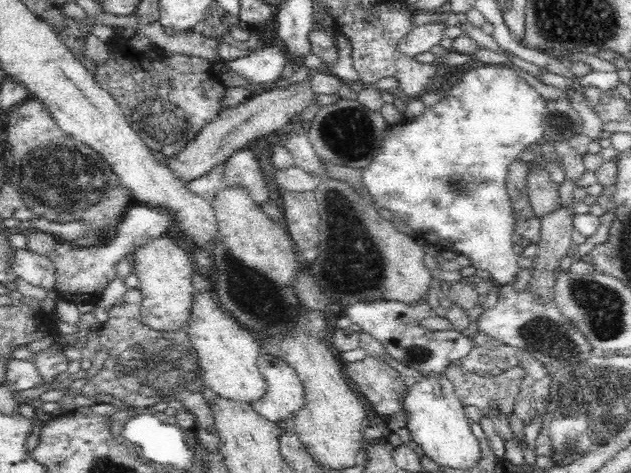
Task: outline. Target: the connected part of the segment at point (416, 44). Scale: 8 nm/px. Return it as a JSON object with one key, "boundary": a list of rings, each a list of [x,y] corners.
{"boundary":[[[437,22],[415,26],[399,41],[397,50],[413,58],[425,51],[429,52],[433,45],[439,45],[439,42],[444,39],[447,27],[446,24],[437,24]]]}

